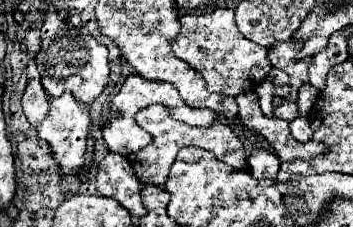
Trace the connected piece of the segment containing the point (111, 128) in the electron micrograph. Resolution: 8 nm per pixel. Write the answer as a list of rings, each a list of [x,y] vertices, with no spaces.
[[[130,75],[126,77],[126,81],[122,83],[120,91],[114,95],[112,103],[110,103],[110,117],[108,121],[104,123],[102,127],[102,139],[108,147],[110,153],[120,153],[124,157],[132,155],[132,153],[138,153],[142,147],[146,147],[150,143],[150,135],[136,123],[134,115],[148,107],[148,105],[154,105],[154,103],[160,103],[164,105],[166,109],[170,109],[170,115],[176,115],[176,119],[188,123],[188,125],[202,125],[202,127],[210,127],[212,123],[218,121],[218,113],[216,111],[210,111],[208,107],[204,109],[194,109],[190,105],[186,105],[180,97],[178,97],[178,91],[170,85],[170,83],[156,83],[156,81],[146,81],[142,79],[140,75]]]

